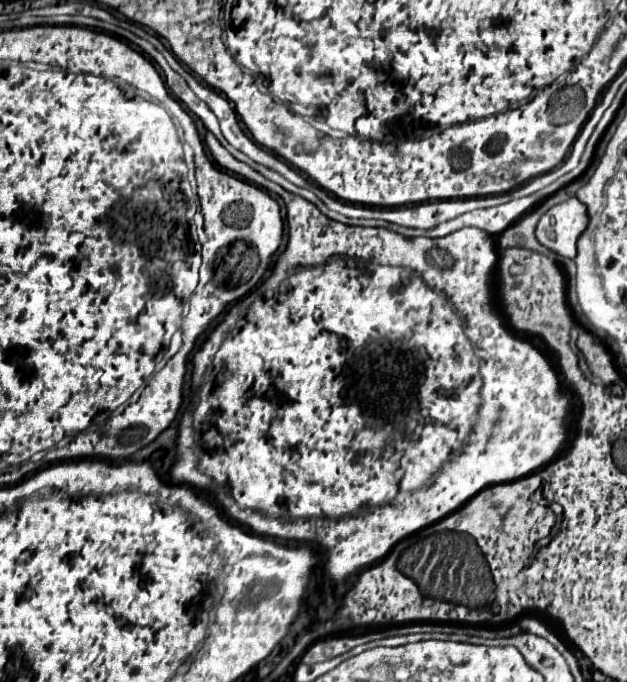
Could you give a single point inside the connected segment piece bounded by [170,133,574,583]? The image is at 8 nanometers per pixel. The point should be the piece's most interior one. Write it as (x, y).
(306, 437)

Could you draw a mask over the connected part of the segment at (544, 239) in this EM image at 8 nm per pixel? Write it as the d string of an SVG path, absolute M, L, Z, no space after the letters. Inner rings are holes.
M570 197L568 201L552 207L538 223L536 237L542 245L556 251L562 257L576 257L576 241L588 227L586 207Z

